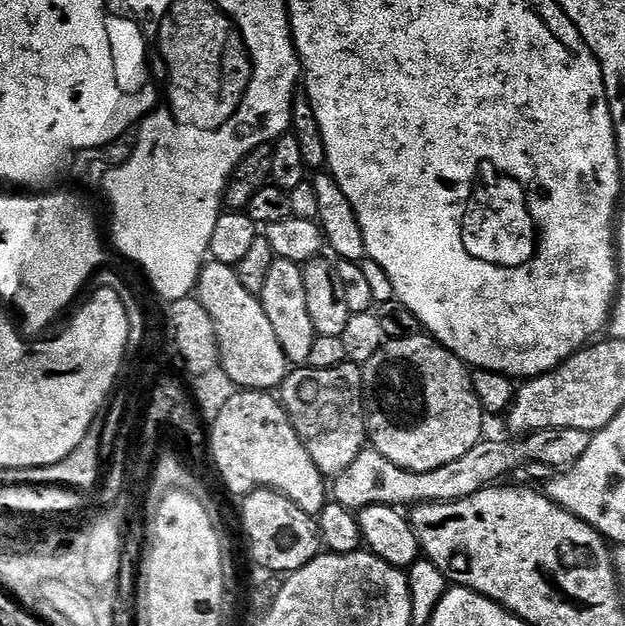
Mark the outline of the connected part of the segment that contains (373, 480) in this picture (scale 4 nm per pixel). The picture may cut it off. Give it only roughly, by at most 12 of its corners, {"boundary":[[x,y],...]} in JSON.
{"boundary":[[592,432],[488,438],[425,473],[364,449],[333,479],[333,499],[411,509],[461,501],[519,466],[566,469]]}

